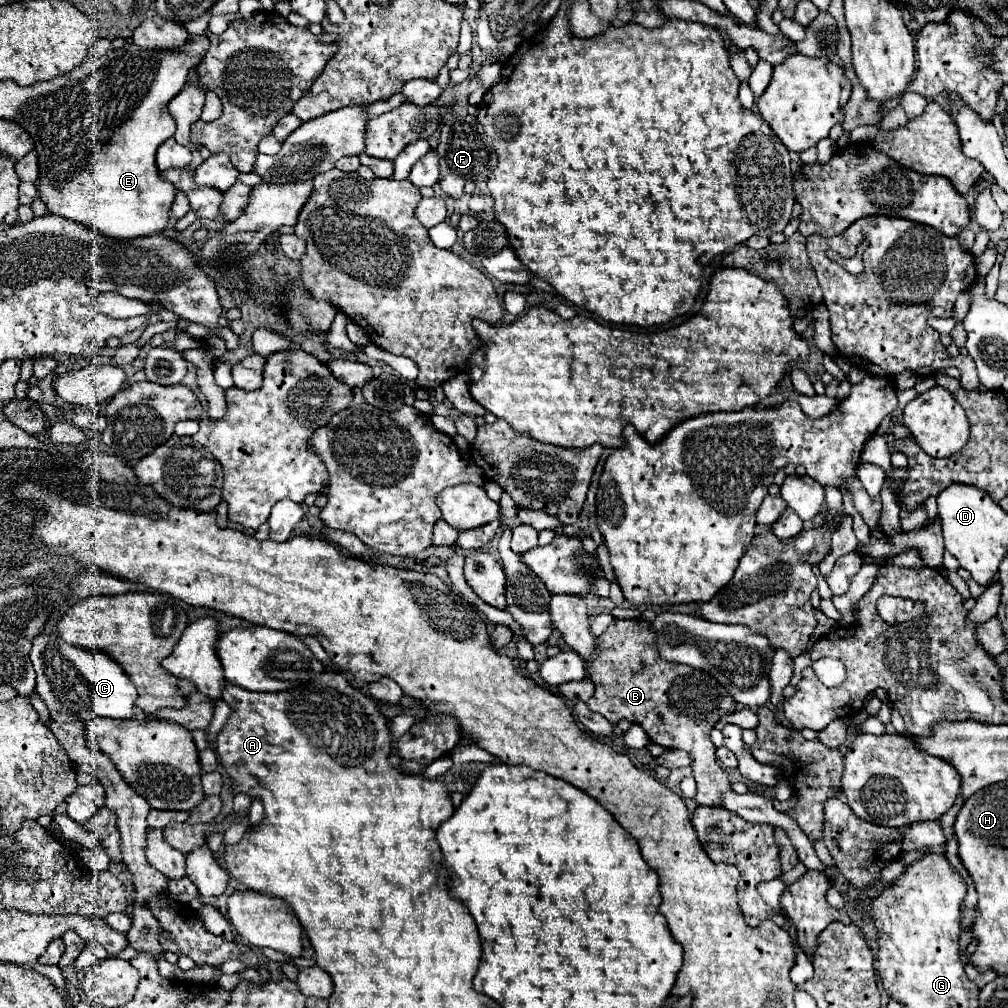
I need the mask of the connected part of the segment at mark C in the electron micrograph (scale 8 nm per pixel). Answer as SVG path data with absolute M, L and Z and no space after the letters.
M38 634L32 640L30 660L36 670L36 694L46 702L50 718L56 722L90 722L98 716L132 718L136 702L136 686L116 660L108 654L90 652L70 646L58 634Z

